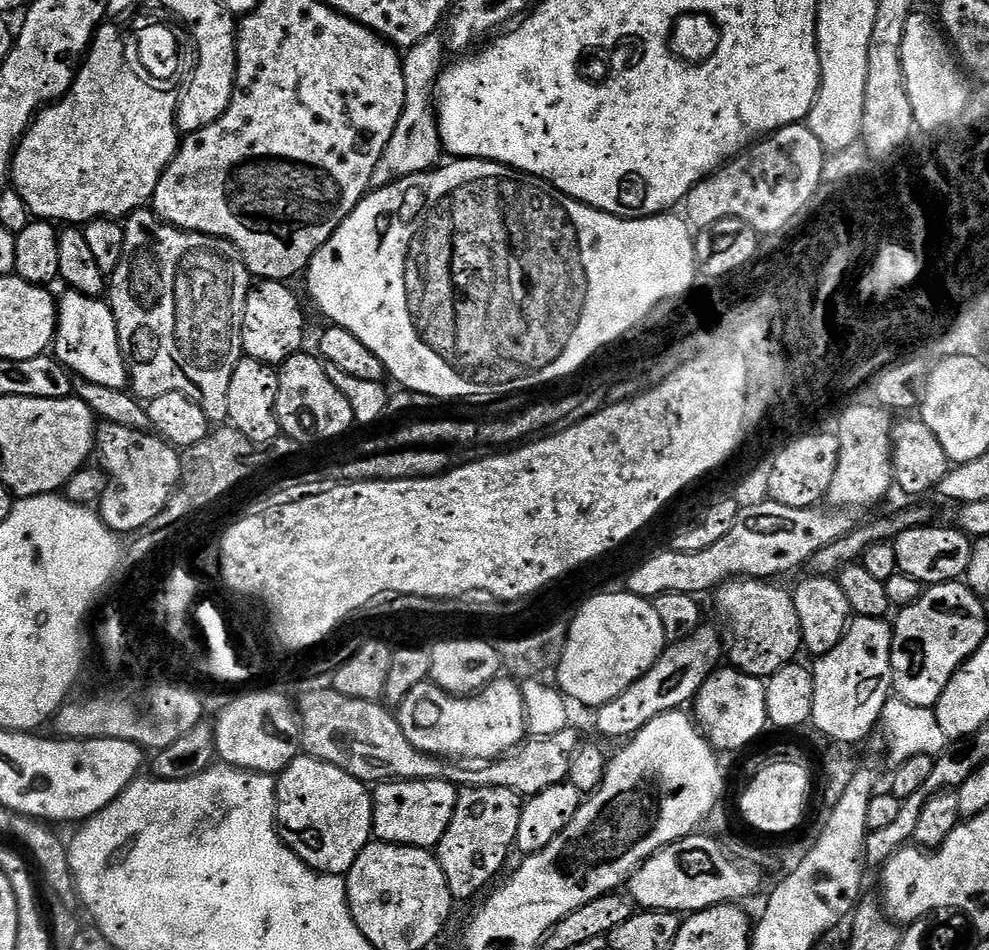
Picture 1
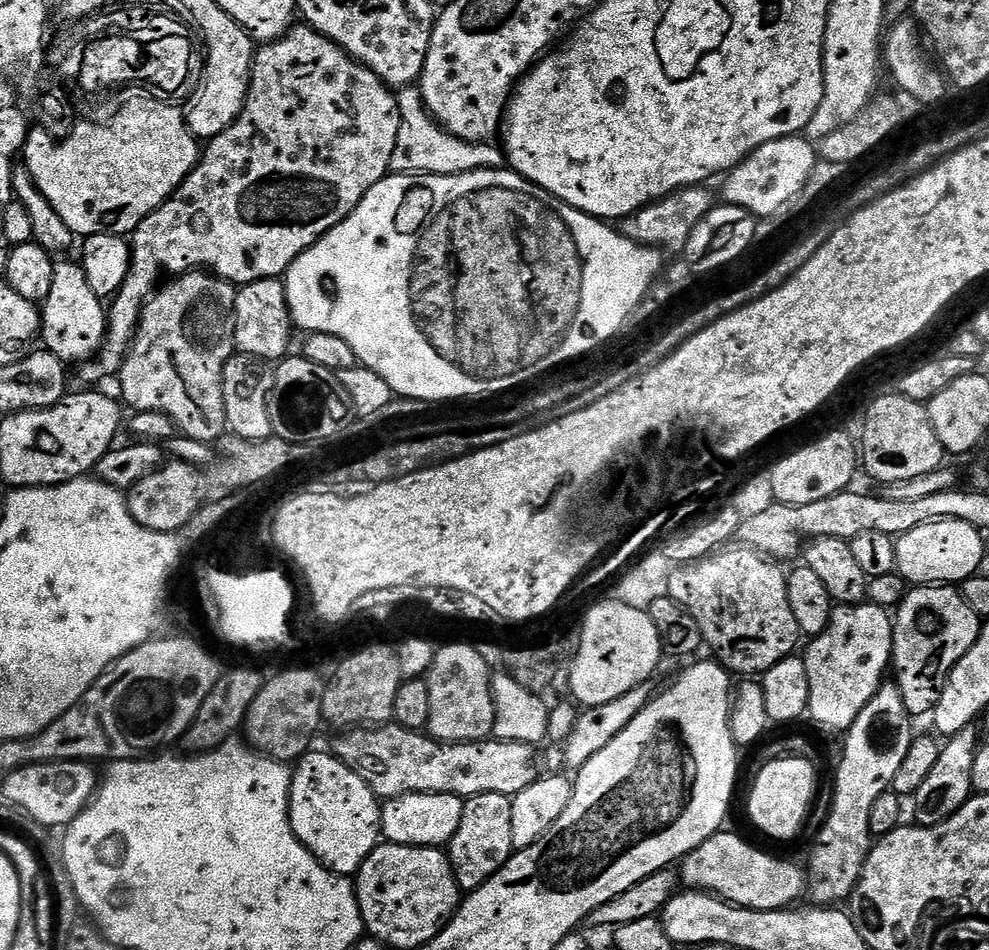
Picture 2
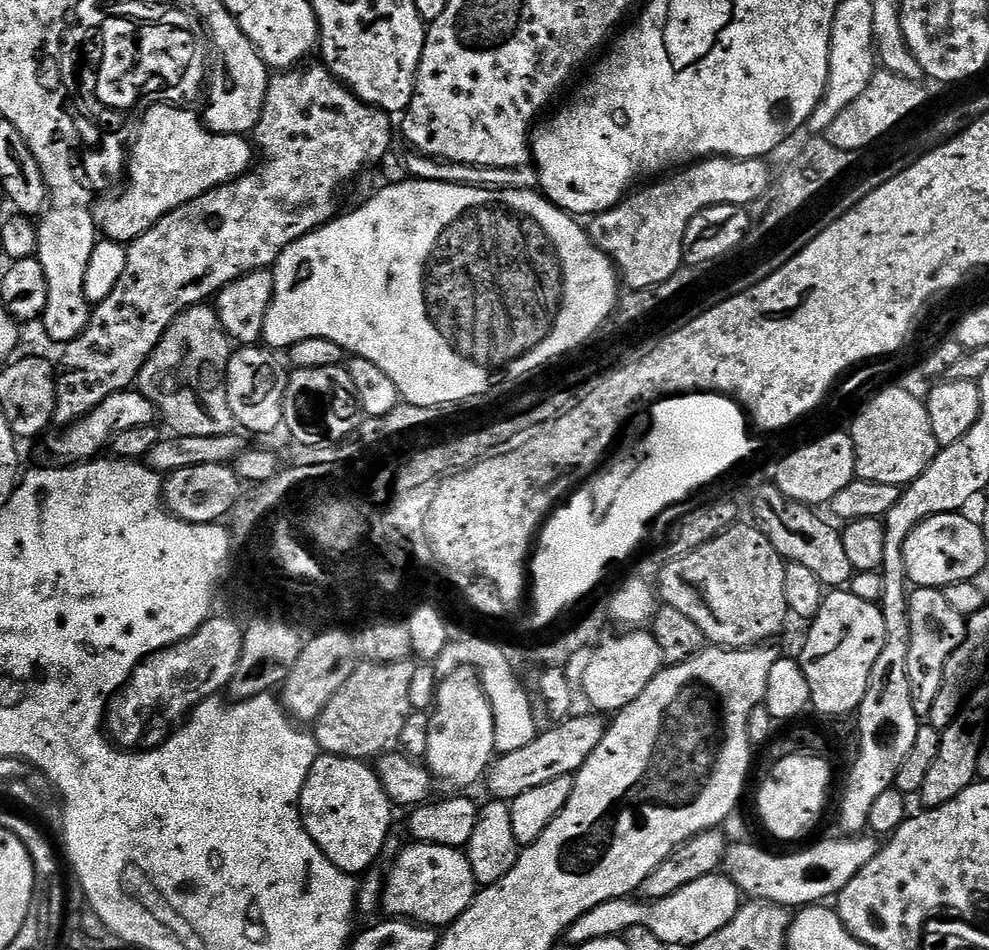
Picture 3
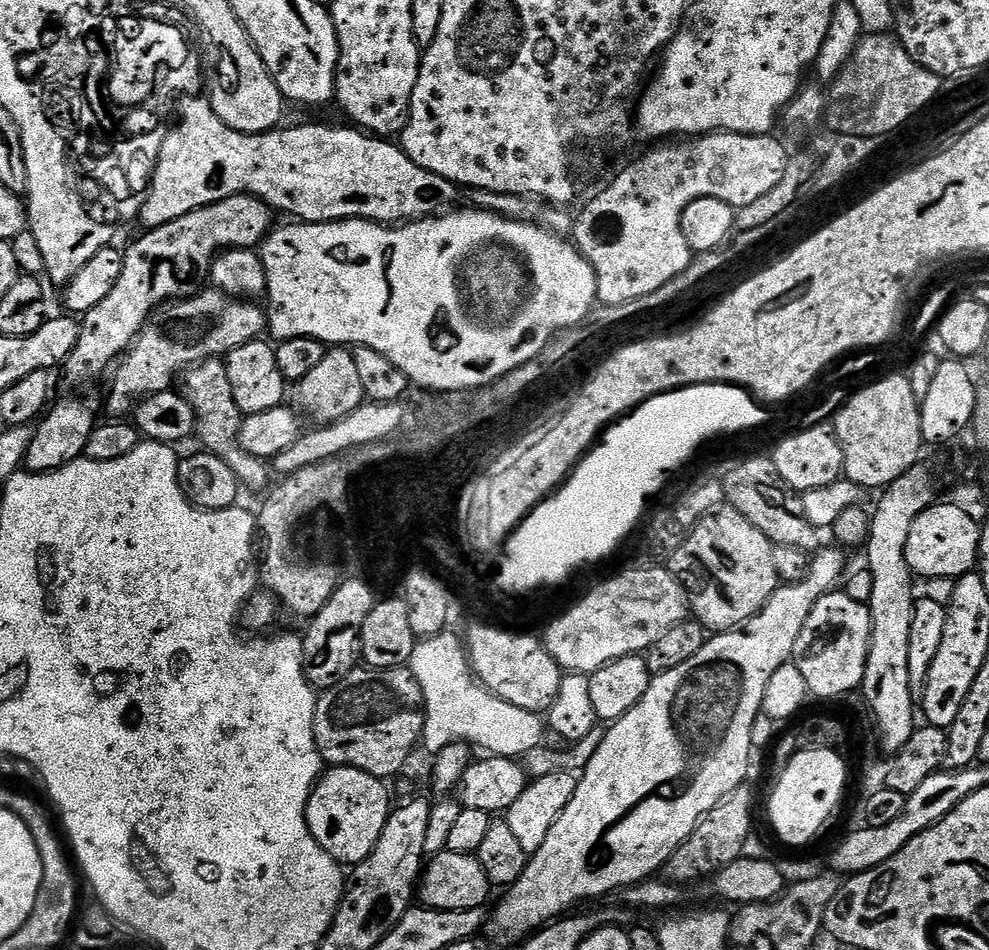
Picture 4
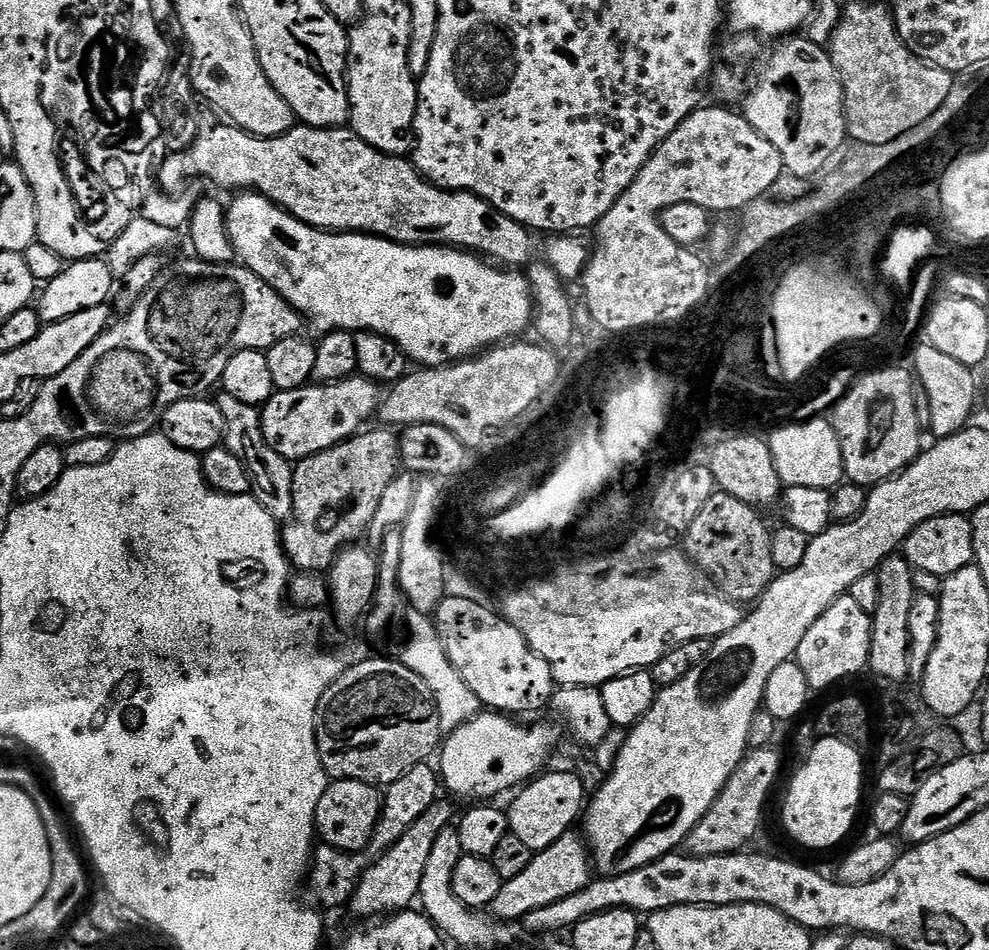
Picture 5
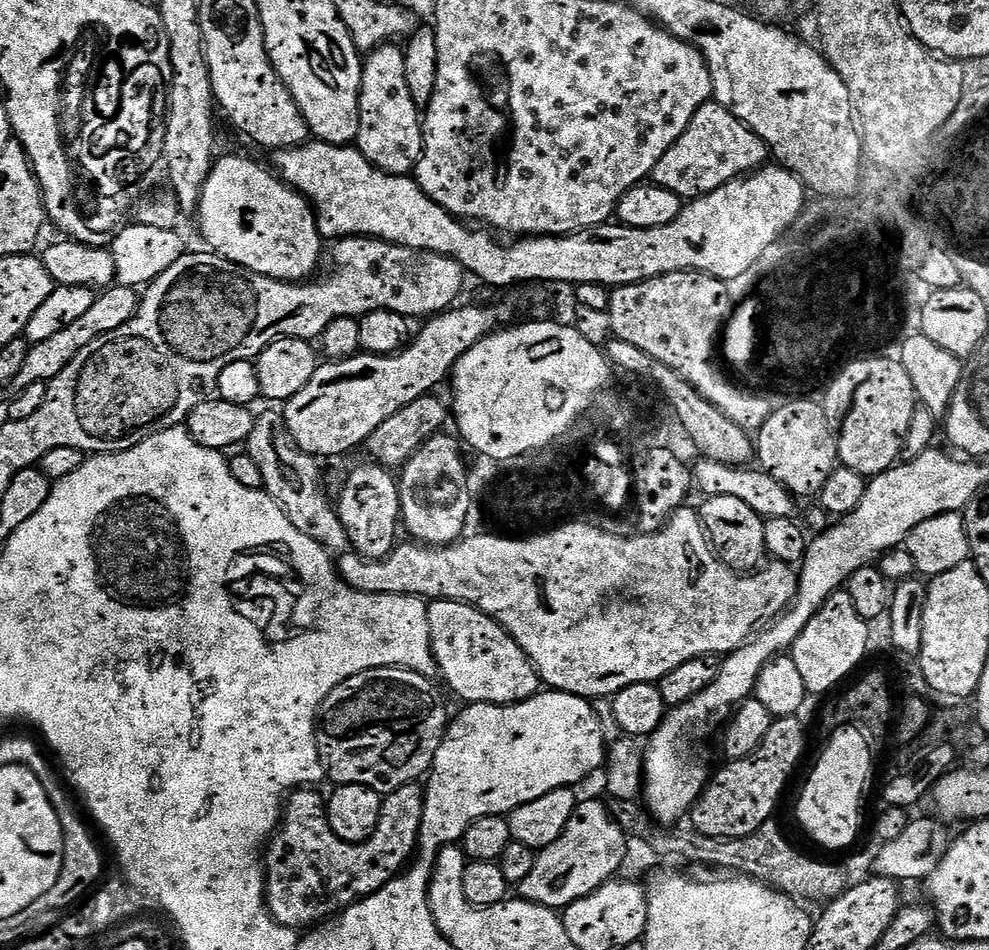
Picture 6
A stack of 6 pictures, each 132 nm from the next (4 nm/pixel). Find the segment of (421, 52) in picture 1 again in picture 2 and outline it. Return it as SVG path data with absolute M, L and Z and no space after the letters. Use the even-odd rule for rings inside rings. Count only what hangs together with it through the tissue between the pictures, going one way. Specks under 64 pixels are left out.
M409 86L399 89L400 125L398 142L394 146L391 171L396 174L427 174L430 176L453 176L474 170L503 168L506 157L499 147L477 146L457 136L451 136L445 128L437 124L428 113L419 87Z

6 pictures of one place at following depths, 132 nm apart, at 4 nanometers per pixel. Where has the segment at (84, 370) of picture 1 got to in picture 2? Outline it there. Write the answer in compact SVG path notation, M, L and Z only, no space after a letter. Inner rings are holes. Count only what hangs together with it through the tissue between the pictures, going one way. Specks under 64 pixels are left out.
M64 258L59 261L54 270L54 283L50 286L50 294L42 302L42 340L44 336L43 347L47 351L53 352L59 360L65 362L83 362L91 360L104 345L104 337L108 334L108 314L106 304L101 297L90 290L90 282L86 282L83 263L76 264L72 258Z

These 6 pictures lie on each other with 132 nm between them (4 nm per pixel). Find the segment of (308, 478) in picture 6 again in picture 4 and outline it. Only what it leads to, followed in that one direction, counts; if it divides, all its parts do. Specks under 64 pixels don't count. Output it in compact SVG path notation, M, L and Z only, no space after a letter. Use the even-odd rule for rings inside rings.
M213 358L194 364L183 373L182 384L183 380L182 394L188 399L196 415L195 435L198 440L200 436L201 442L204 443L201 445L218 458L222 458L226 466L234 470L234 474L247 491L249 488L252 492L262 491L263 493L269 487L270 464L269 461L259 460L254 454L248 454L246 450L242 450L238 442L244 416L238 402L234 402L234 390L230 390L230 374L226 374L224 360Z

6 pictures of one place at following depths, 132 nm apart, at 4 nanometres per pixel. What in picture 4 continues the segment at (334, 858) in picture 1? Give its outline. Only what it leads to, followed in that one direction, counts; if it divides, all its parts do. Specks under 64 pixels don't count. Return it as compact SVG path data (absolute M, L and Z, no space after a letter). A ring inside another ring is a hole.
M335 766L329 767L327 771L321 775L320 779L316 781L316 785L312 788L312 793L310 794L310 798L308 799L308 805L306 806L306 822L308 823L308 829L310 830L310 834L315 840L318 842L318 846L322 846L322 850L326 850L326 854L330 854L333 858L336 859L336 863L341 866L355 866L360 864L368 857L369 854L374 850L374 846L378 846L378 838L382 838L382 826L386 826L386 822L388 821L388 814L392 811L394 807L394 801L388 797L388 790L390 794L390 788L388 788L383 779L378 776L371 776L370 774L366 774L362 770L358 770L357 768L337 768Z

